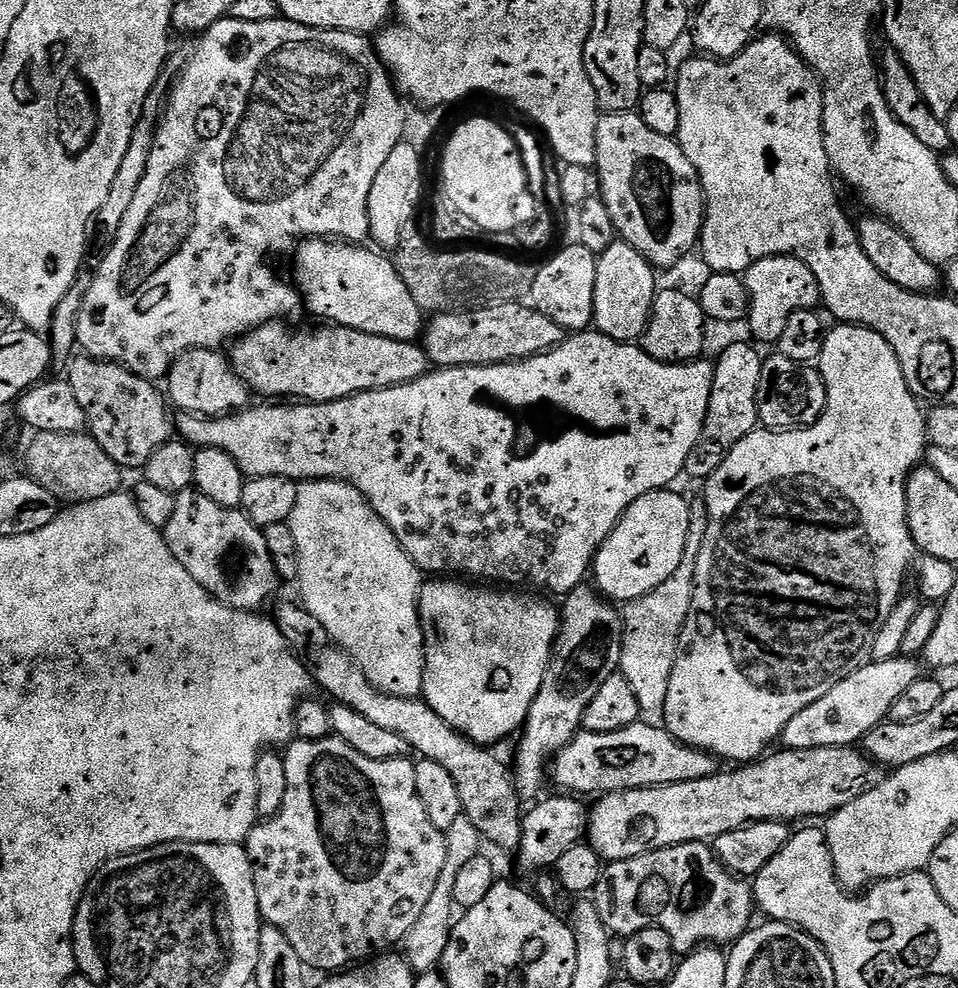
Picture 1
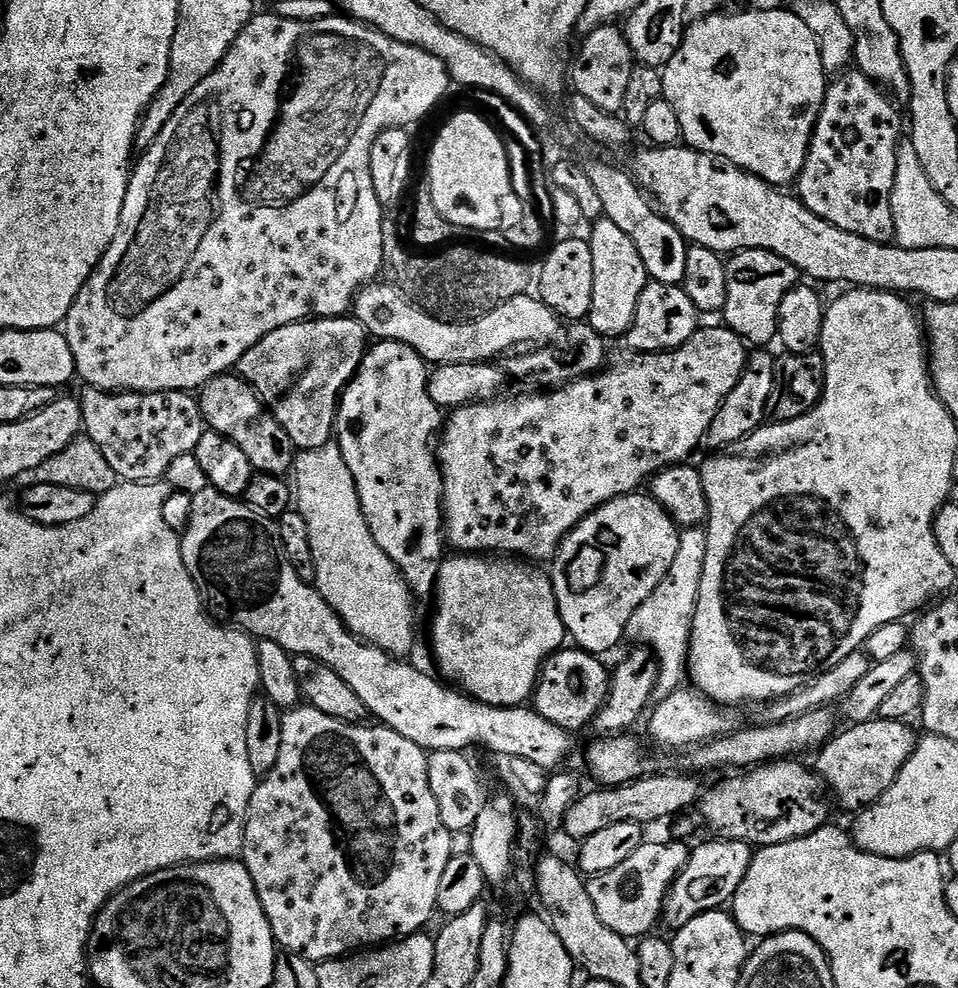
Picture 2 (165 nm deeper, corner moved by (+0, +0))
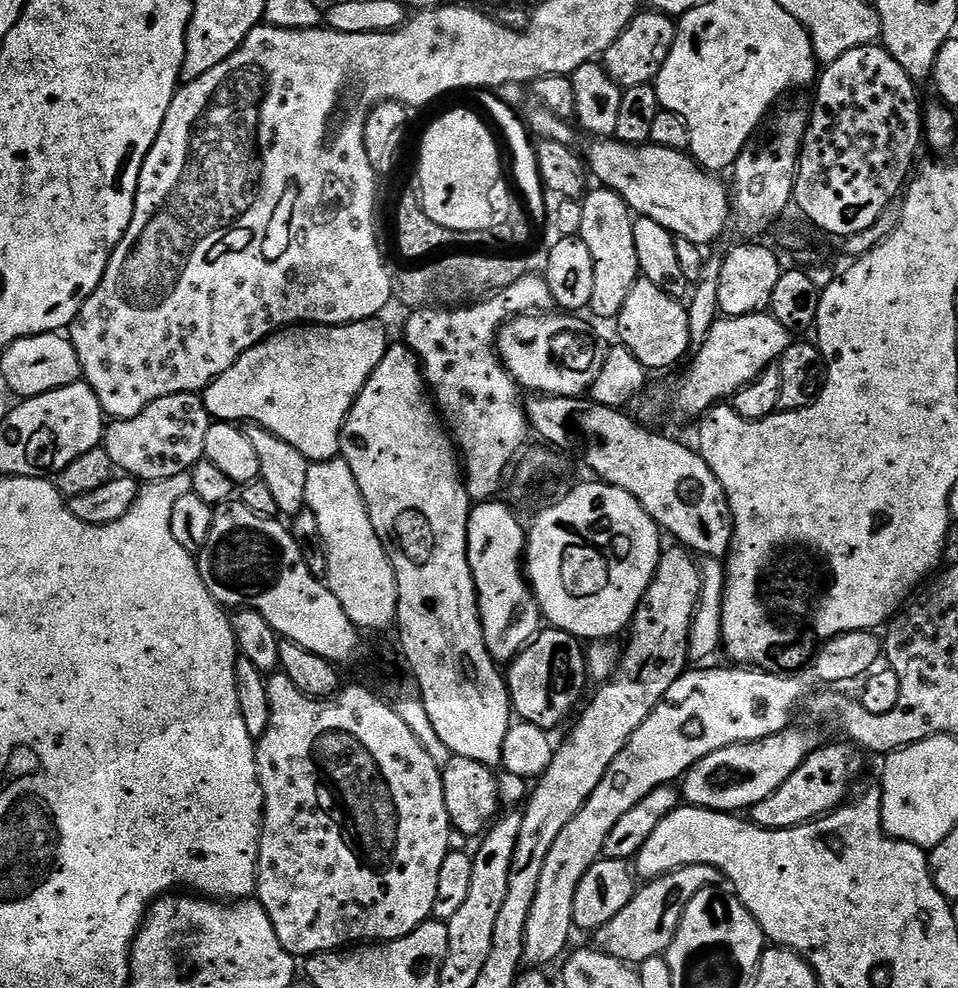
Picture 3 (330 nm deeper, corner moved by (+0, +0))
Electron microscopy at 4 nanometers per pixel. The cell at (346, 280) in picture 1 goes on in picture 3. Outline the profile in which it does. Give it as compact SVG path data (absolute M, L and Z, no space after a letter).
M529 314L509 320L496 337L496 351L521 389L545 396L591 393L608 357L608 348L576 314Z

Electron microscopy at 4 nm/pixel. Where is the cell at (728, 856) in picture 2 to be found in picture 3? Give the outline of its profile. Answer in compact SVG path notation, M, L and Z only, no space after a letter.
M707 864L706 866L685 866L674 870L656 880L647 881L633 896L626 910L614 914L610 922L591 933L594 948L610 958L618 959L629 966L639 966L646 958L664 956L676 931L680 920L684 917L686 906L690 906L690 898L707 888L717 887L721 883L720 872Z

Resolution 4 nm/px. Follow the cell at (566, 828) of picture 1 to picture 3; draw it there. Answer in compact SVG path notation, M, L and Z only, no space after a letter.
M790 726L778 734L770 734L761 740L745 744L731 744L714 754L706 754L682 777L682 800L685 805L694 808L705 808L715 812L743 813L758 802L770 798L798 766L814 750L822 747L822 739L812 728Z

